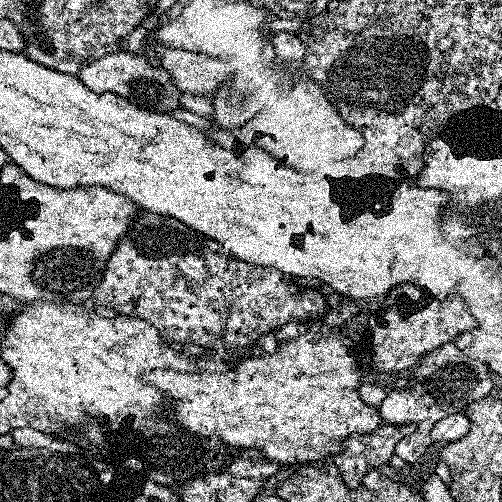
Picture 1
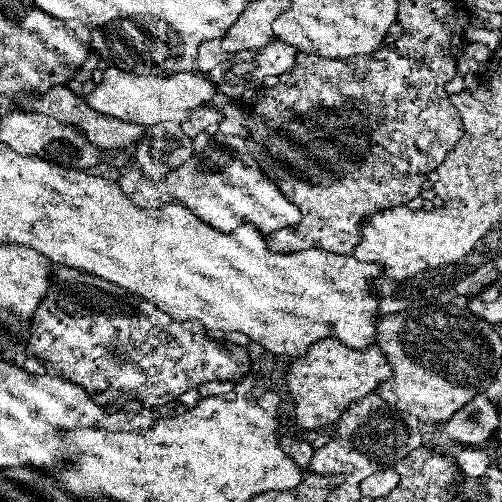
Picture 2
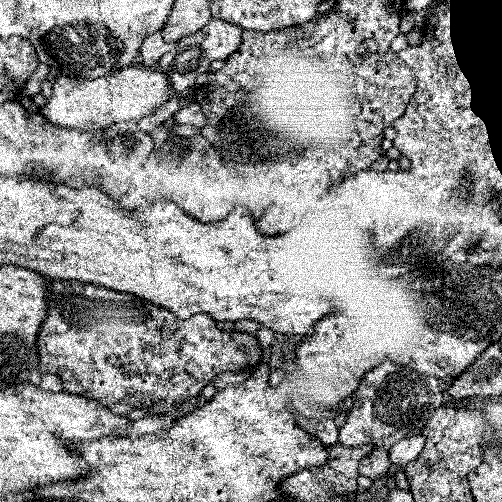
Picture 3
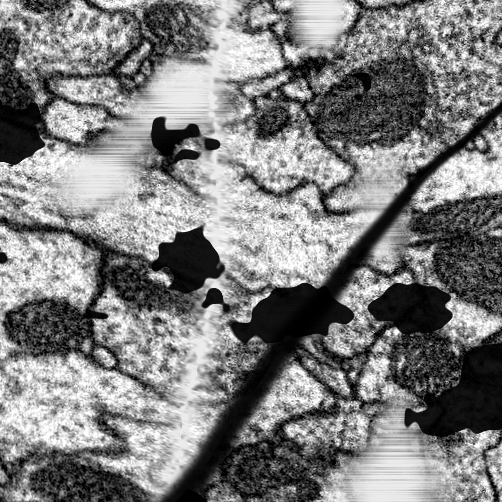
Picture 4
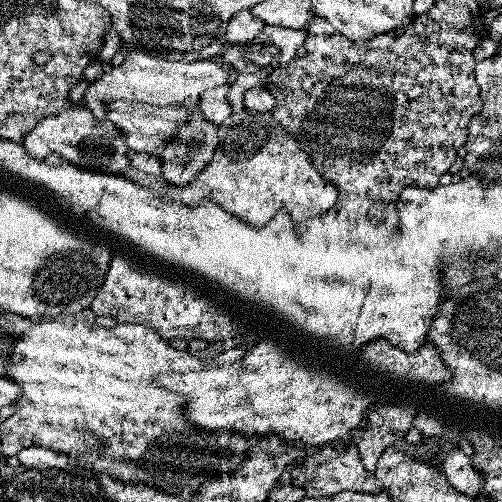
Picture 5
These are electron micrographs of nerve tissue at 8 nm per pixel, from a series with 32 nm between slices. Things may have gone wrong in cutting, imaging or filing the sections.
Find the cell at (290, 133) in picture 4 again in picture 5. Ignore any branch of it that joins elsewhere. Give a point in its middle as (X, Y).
(254, 167)

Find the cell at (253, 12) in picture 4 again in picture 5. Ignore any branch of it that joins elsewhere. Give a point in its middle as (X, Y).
(242, 28)

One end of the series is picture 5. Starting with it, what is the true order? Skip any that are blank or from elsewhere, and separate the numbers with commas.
5, 1, 2, 3, 4

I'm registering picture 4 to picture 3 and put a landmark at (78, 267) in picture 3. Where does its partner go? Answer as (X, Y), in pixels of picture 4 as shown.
(143, 248)

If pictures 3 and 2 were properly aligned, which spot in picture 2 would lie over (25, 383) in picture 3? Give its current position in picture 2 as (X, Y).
(11, 360)

